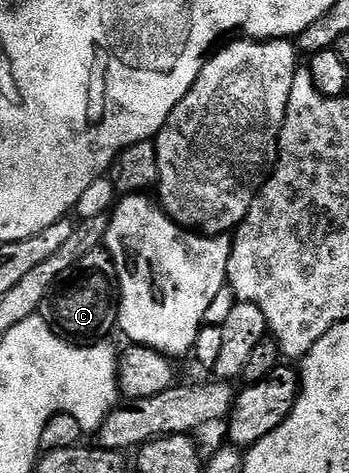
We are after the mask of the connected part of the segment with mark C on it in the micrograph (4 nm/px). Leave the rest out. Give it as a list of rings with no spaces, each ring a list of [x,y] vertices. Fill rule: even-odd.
[[[100,248],[89,252],[64,277],[60,278],[45,296],[41,307],[44,320],[59,338],[77,346],[102,343],[119,324],[119,273],[115,260]]]

